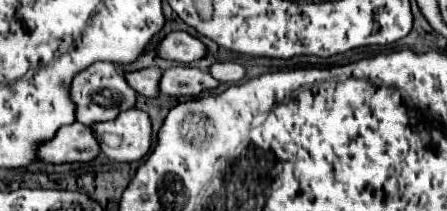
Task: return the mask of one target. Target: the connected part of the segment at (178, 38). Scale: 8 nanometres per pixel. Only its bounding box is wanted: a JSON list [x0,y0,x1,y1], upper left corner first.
[157,31,207,63]

